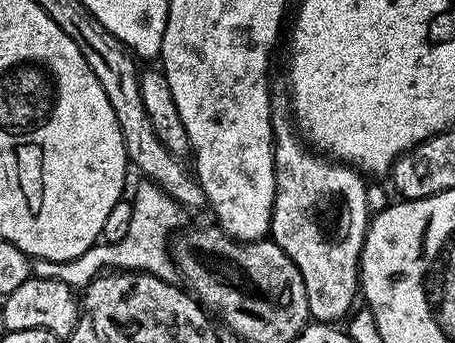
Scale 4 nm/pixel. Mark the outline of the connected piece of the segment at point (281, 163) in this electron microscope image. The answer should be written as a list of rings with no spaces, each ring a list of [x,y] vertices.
[[[273,105],[272,141],[274,168],[276,169],[276,195],[274,196],[274,204],[272,205],[271,241],[276,242],[278,248],[282,248],[282,252],[286,252],[286,256],[290,256],[290,260],[294,260],[298,272],[302,272],[302,280],[306,284],[306,300],[308,301],[309,315],[320,324],[339,323],[339,318],[343,318],[343,320],[347,319],[353,313],[354,307],[357,305],[357,303],[355,304],[356,298],[358,302],[358,291],[360,290],[360,253],[364,247],[368,223],[370,221],[370,213],[368,214],[368,186],[364,183],[367,182],[365,175],[353,167],[345,166],[343,162],[337,162],[305,145],[298,137],[295,121],[287,105]]]

